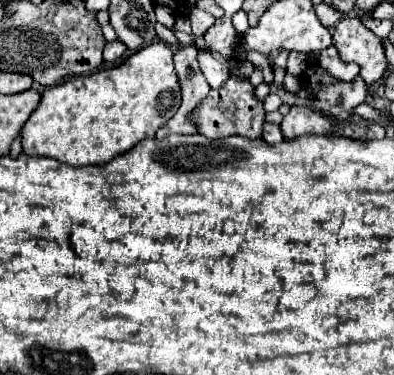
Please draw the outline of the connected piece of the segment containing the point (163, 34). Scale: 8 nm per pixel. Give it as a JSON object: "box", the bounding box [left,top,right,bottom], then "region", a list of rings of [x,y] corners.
{"box":[156,23,182,47],"region":[[[156,23],[156,35],[158,35],[158,39],[160,41],[164,41],[164,43],[168,43],[168,45],[172,45],[172,47],[182,47],[180,43],[178,43],[178,39],[174,37],[174,33],[170,31],[170,29],[166,29],[164,25],[160,25],[160,23]]]}

